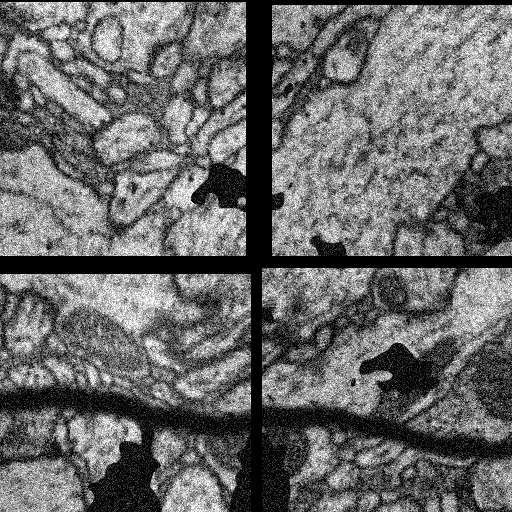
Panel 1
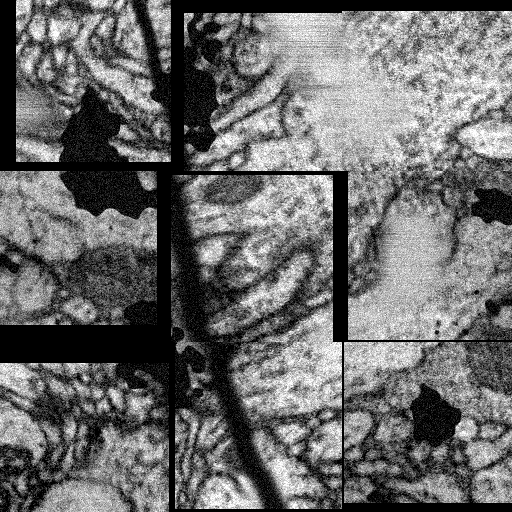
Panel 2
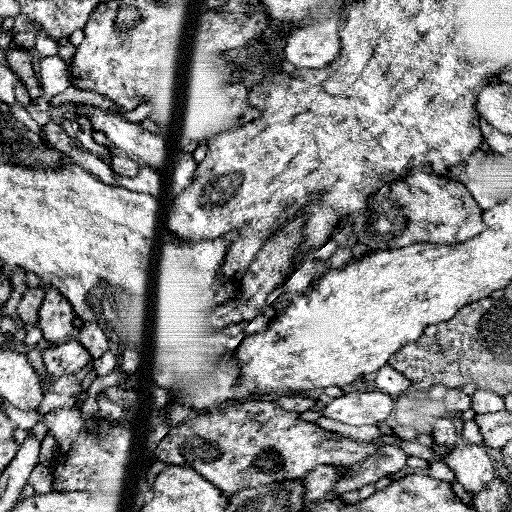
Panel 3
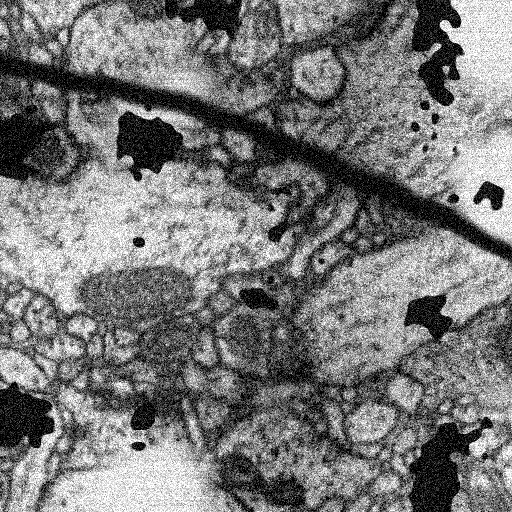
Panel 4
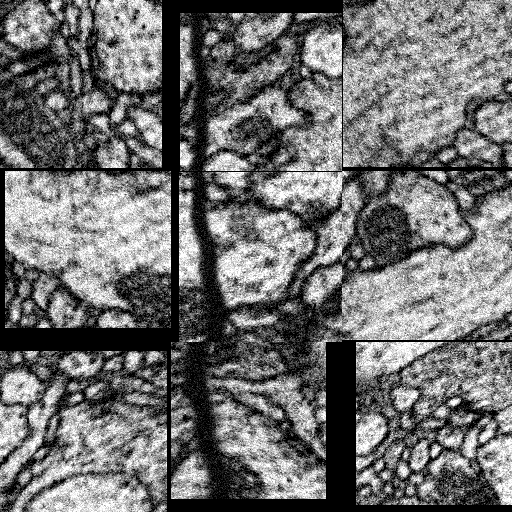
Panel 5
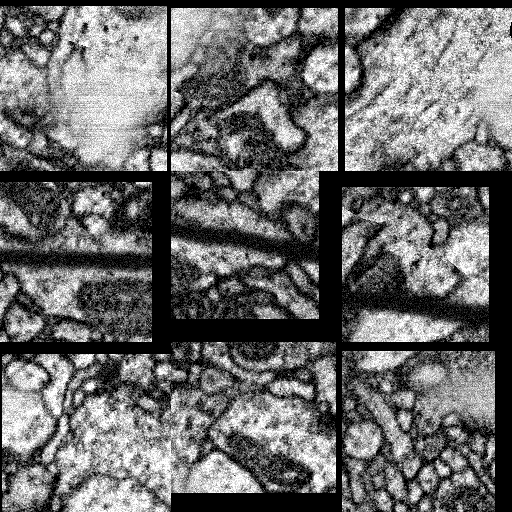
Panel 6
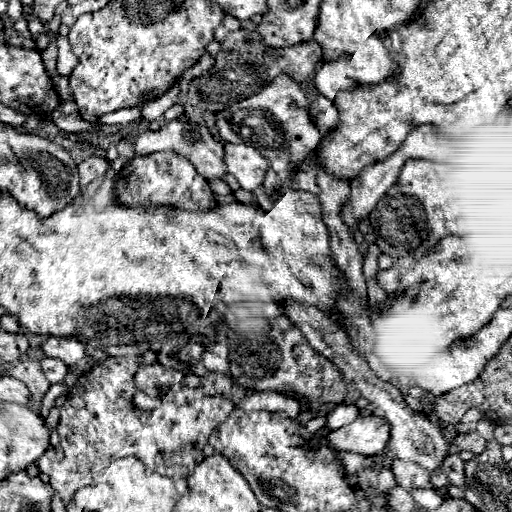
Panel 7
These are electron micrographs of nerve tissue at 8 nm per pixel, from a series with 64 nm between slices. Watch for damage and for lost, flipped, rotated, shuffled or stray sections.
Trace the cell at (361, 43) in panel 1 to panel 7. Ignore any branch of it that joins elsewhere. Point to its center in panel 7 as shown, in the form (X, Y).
(363, 59)

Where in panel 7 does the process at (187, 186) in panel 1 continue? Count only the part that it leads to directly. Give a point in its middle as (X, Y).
(248, 167)

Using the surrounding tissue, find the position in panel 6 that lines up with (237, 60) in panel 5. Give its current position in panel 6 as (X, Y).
(238, 55)

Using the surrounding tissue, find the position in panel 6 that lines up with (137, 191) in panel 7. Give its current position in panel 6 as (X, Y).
(133, 229)

